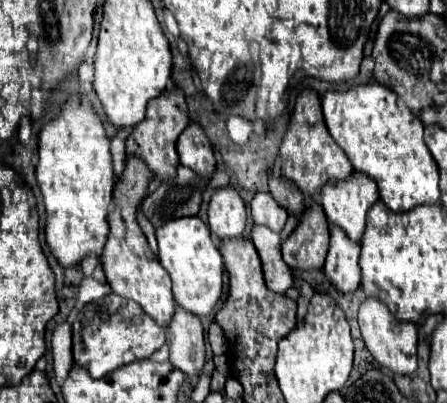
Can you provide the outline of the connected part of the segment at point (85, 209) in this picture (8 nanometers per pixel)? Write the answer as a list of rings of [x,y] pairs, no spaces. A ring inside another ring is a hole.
[[[69,99],[59,117],[39,133],[37,183],[45,201],[45,237],[61,267],[77,267],[85,257],[101,257],[109,235],[109,209],[113,203],[113,161],[109,139],[95,111],[79,99]]]

